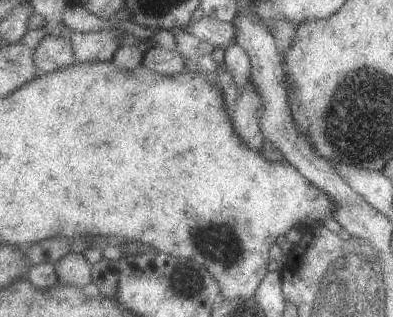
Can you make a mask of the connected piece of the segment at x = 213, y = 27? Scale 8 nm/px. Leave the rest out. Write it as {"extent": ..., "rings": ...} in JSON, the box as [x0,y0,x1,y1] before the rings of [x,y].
{"extent":[183,16,235,49],"rings":[[[203,16],[197,22],[188,23],[183,28],[183,32],[200,40],[208,41],[216,48],[225,49],[235,42],[233,24],[210,17]]]}

